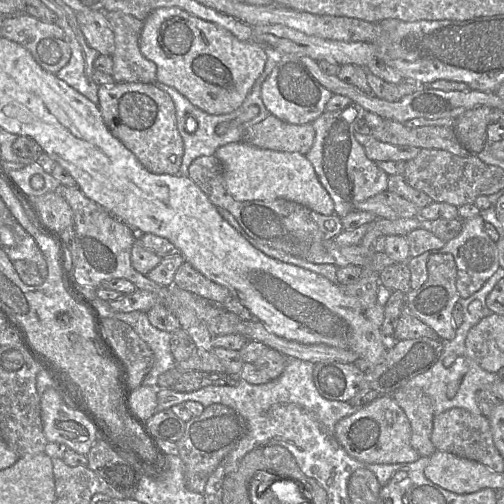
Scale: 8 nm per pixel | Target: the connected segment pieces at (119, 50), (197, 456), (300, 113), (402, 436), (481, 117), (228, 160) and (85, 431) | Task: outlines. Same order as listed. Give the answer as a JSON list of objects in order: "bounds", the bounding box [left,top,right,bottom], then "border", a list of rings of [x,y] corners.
[{"bounds":[105,11,157,83],"border":[[[121,11],[105,12],[114,33],[115,49],[112,77],[116,83],[155,83],[157,66],[145,58],[139,48],[143,21]]]},{"bounds":[178,404,247,493],"border":[[[211,404],[205,407],[199,416],[193,416],[186,422],[184,435],[178,440],[179,457],[184,465],[186,486],[189,490],[203,493],[210,475],[225,457],[247,436],[247,420],[236,410],[223,404]]]},{"bounds":[261,54,333,124],"border":[[[283,54],[261,86],[262,101],[270,114],[291,124],[312,123],[325,112],[333,93],[322,86],[294,54]]]},{"bounds":[335,395,421,464],"border":[[[384,395],[362,406],[335,425],[337,440],[353,458],[375,464],[411,463],[421,456],[411,445],[411,424],[392,395]]]},{"bounds":[454,106,493,154],"border":[[[481,106],[467,110],[454,122],[454,132],[461,144],[472,154],[478,154],[487,146],[487,126],[493,108]]]},{"bounds":[214,141,335,215],"border":[[[240,141],[219,147],[214,155],[223,165],[226,191],[237,201],[282,198],[323,215],[335,213],[333,200],[319,181],[314,167],[299,152],[262,149]]]},{"bounds":[40,388,97,455],"border":[[[48,388],[40,396],[40,407],[47,441],[65,444],[75,452],[87,455],[97,436],[94,426],[85,415],[70,408],[54,388]]]}]

